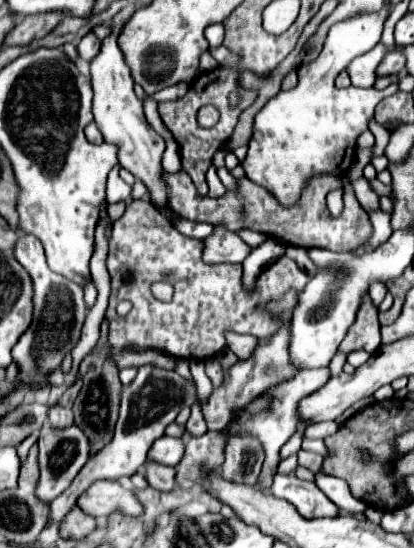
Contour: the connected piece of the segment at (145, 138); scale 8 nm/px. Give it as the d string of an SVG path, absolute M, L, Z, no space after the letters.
M124 20L112 24L112 32L102 40L102 48L98 56L90 62L90 76L92 76L92 90L94 90L94 122L98 124L100 132L104 134L106 142L118 144L118 162L122 168L132 172L140 178L156 204L166 204L166 188L162 186L162 166L160 158L164 152L164 140L150 128L142 112L142 100L134 94L134 80L130 68L124 62L124 54L118 48L118 34L122 32Z

